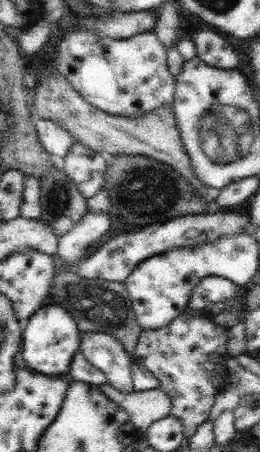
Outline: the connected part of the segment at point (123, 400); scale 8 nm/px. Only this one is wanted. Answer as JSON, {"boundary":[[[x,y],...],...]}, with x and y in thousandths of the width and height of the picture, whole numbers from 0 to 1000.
{"boundary":[[[423,847],[388,850],[381,856],[431,889],[485,909],[519,947],[546,960],[565,956],[588,934],[658,916],[654,878],[615,858],[469,867]]]}

